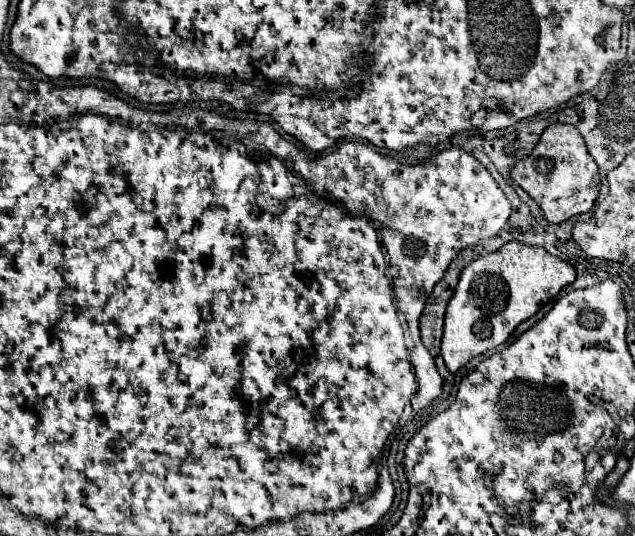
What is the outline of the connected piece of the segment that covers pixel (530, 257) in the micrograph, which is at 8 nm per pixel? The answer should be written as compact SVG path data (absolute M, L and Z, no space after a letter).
M509 241L499 251L471 261L447 305L441 355L451 373L457 373L469 359L505 343L523 321L533 317L543 303L575 281L575 267L553 257L543 247L529 247Z

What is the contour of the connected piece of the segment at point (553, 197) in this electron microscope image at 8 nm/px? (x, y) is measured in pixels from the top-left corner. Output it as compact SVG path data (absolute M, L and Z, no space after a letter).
M553 123L543 131L531 155L513 167L511 179L537 201L549 223L563 223L575 215L591 211L595 199L599 197L601 181L599 169L593 157L587 153L579 129L563 123Z

